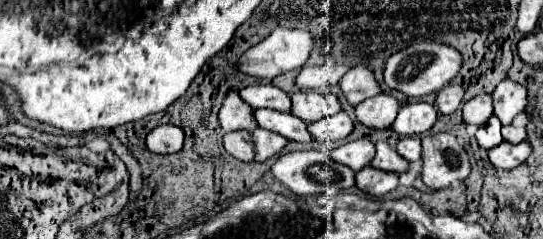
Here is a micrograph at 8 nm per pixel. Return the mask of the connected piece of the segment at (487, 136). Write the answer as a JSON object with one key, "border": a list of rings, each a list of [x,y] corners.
{"border":[[[490,116],[488,122],[484,122],[484,124],[478,128],[478,132],[476,132],[476,140],[478,140],[480,148],[490,150],[490,148],[498,146],[498,144],[504,140],[502,134],[500,134],[500,128],[502,128],[500,120],[498,120],[496,116]]]}

